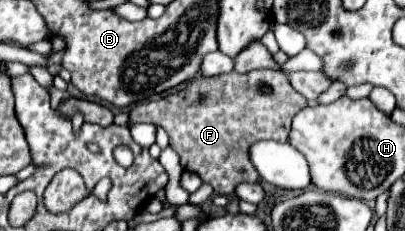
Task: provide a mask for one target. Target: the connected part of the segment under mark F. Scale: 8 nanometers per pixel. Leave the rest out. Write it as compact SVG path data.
M251 70L247 74L229 72L229 74L219 74L213 78L193 78L183 90L175 94L131 108L129 124L149 122L149 124L163 126L165 132L169 134L169 144L179 154L181 166L185 170L195 172L203 182L211 184L215 194L233 194L241 182L259 180L257 170L253 170L249 162L249 146L253 146L253 142L257 140L287 142L291 120L305 106L307 106L305 96L297 94L297 90L293 90L289 80L281 72L275 72L275 70Z

